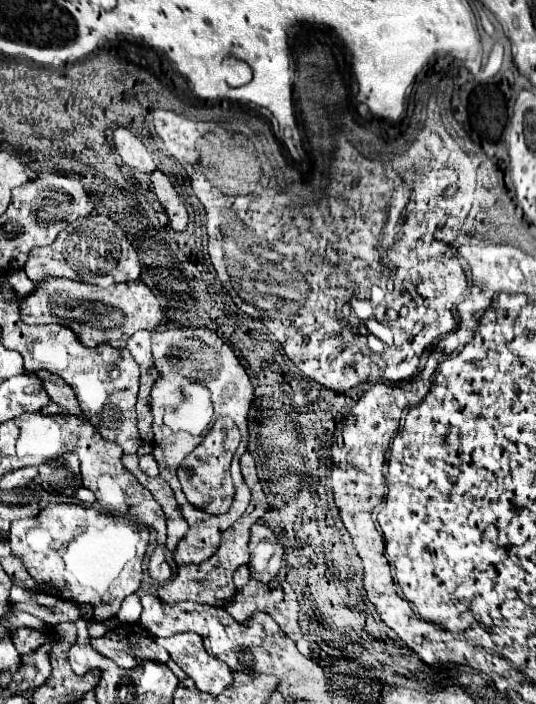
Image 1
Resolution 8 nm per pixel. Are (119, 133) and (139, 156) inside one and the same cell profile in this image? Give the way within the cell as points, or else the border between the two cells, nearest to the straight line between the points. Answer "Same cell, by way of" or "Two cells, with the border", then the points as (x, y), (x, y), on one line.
Same cell, by way of (132, 144)

